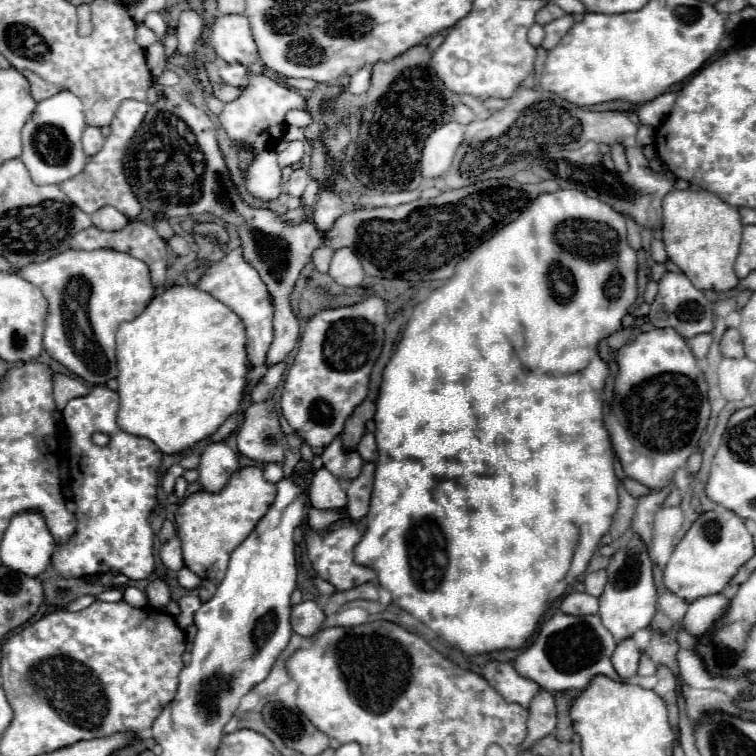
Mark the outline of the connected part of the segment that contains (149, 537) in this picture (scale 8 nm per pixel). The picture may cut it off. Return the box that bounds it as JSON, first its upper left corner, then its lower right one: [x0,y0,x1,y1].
[52,385,162,579]

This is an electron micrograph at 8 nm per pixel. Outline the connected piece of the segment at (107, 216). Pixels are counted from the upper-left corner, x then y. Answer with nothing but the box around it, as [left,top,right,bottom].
[92,205,128,231]

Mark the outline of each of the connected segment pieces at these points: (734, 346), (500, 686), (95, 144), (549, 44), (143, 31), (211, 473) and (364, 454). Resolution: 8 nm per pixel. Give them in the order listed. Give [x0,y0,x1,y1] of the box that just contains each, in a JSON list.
[[720,329,744,357],[484,661,540,707],[82,127,104,155],[542,15,574,49],[136,25,156,49],[198,443,238,493],[356,433,378,461]]

